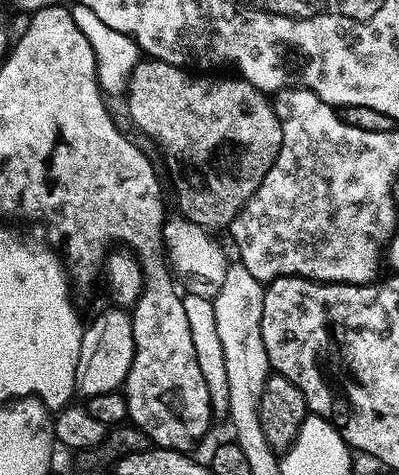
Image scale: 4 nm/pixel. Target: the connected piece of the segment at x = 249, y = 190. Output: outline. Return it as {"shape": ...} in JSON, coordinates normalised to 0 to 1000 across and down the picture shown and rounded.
{"shape":[[[371,120],[343,133],[341,143],[331,147],[321,166],[316,211],[321,208],[321,242],[341,257],[343,272],[363,276],[411,316],[414,326],[421,331],[421,343],[431,349],[431,368],[441,375],[441,427],[451,434],[454,448],[461,451],[459,459],[469,467],[499,478],[519,478],[524,488],[541,491],[549,478],[561,478],[561,482],[579,480],[591,451],[602,446],[617,423],[642,404],[647,389],[657,389],[657,373],[667,373],[667,364],[677,364],[677,347],[687,347],[687,339],[707,314],[707,263],[702,261],[702,248],[692,244],[684,211],[664,194],[649,192],[637,179],[627,179],[614,166],[599,162],[539,166],[531,158],[539,156],[484,154],[459,139],[419,135],[416,128]]]}

